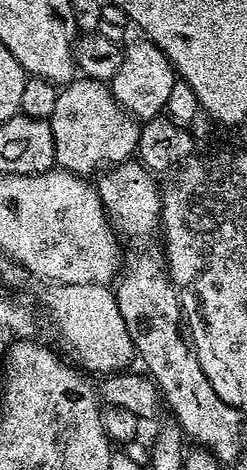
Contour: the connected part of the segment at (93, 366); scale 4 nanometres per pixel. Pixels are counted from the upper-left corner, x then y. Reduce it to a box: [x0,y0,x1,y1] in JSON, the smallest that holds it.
[48,283,134,373]

